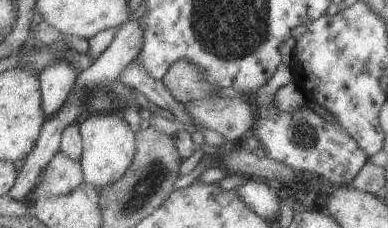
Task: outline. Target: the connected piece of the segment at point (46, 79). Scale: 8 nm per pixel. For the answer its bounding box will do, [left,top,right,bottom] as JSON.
[39,59,79,119]

